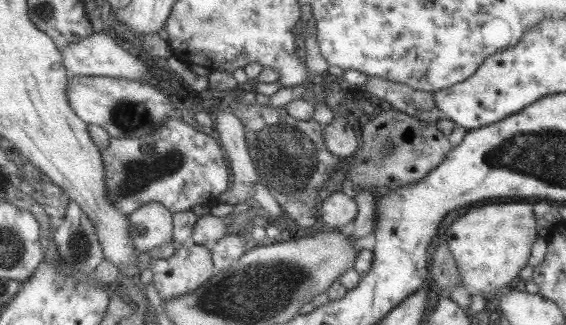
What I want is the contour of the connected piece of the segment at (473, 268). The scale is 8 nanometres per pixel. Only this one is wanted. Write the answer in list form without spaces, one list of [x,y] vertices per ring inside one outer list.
[[[529,202],[481,204],[453,220],[445,235],[461,284],[471,292],[482,293],[504,291],[516,285],[519,270],[527,265],[531,245],[538,237],[538,229]]]

